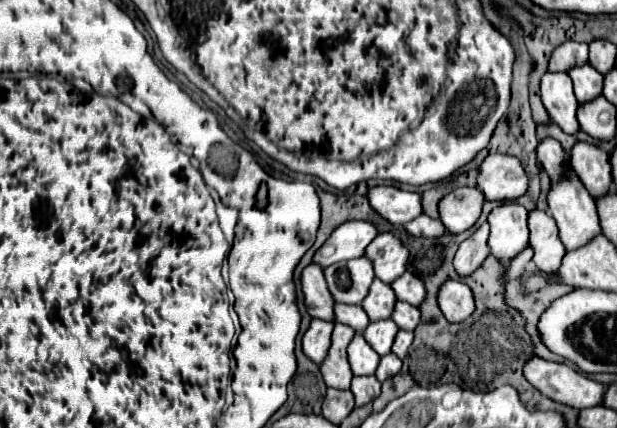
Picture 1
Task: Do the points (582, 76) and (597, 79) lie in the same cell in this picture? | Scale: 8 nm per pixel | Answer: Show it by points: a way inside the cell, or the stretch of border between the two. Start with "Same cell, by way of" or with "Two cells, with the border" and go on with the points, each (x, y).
Same cell, by way of (590, 75)

